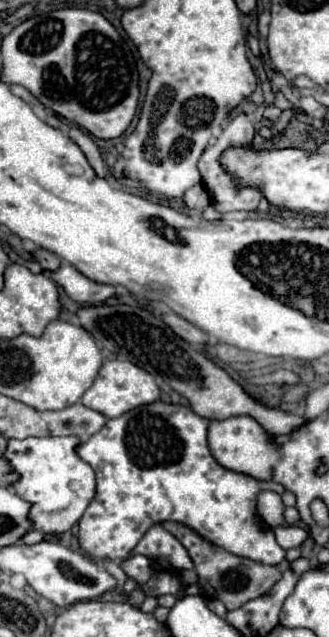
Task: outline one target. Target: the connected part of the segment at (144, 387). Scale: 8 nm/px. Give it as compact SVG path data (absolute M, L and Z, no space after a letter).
M104 361L104 365L98 371L98 377L94 379L92 387L86 389L86 393L82 395L82 405L100 411L102 415L110 417L120 417L122 413L146 405L146 403L154 403L160 397L160 389L154 381L154 377L150 373L146 373L144 369L138 369L134 363L130 361Z

